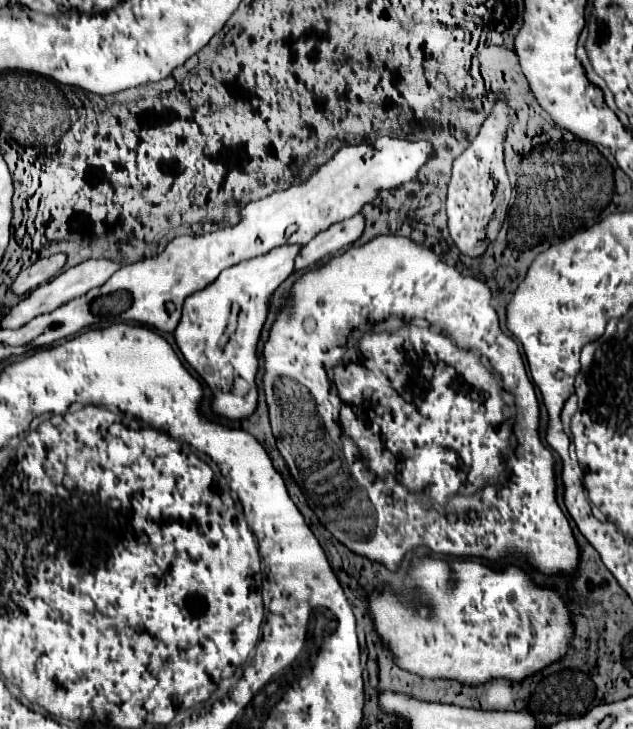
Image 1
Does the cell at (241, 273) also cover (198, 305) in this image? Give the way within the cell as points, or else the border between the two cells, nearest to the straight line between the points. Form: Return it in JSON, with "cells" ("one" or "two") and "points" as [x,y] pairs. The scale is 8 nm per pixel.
{"cells":"one","points":[[222,296]]}

